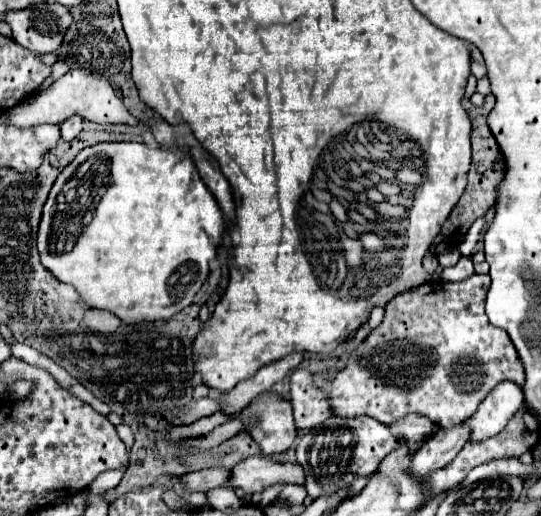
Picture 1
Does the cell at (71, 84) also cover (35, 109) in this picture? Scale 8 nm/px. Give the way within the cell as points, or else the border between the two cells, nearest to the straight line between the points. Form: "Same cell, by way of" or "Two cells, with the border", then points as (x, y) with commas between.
Same cell, by way of (53, 97)

